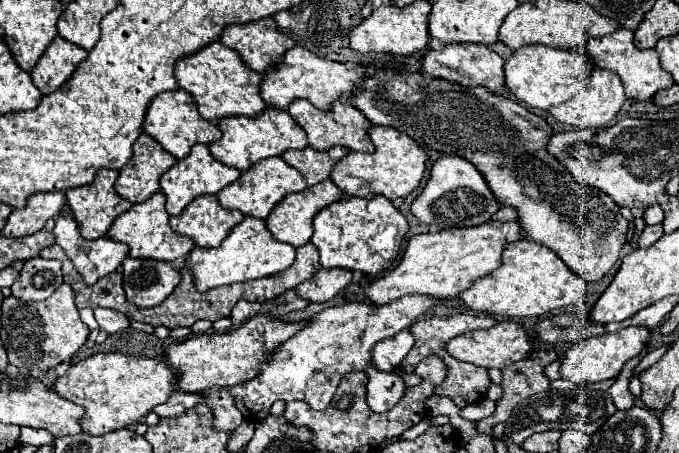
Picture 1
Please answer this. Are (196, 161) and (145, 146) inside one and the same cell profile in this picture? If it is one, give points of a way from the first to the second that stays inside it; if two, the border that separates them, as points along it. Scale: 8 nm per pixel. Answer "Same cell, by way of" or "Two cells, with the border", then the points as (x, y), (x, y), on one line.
Two cells, with the border (160, 191), (161, 176), (177, 160)

